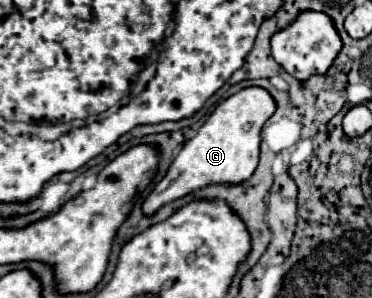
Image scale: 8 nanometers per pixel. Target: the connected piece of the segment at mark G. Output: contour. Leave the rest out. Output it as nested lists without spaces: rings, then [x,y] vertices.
[[[249,86],[239,90],[237,94],[223,100],[215,112],[207,118],[207,122],[199,128],[195,138],[185,142],[173,164],[169,166],[165,178],[153,188],[153,192],[143,202],[143,214],[151,216],[159,206],[177,200],[197,188],[219,182],[243,182],[247,180],[259,162],[259,144],[261,144],[261,128],[267,118],[277,110],[275,98],[261,86]]]

